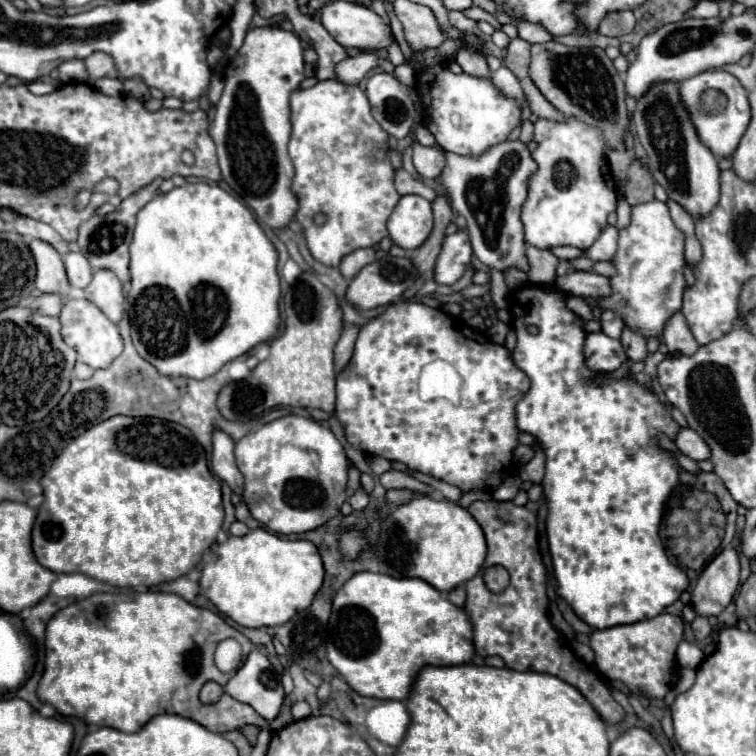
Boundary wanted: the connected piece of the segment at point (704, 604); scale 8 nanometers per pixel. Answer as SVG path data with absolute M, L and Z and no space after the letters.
M728 547L706 565L706 569L702 571L692 589L690 603L696 615L700 617L720 615L738 589L738 577L740 577L738 553L732 547Z

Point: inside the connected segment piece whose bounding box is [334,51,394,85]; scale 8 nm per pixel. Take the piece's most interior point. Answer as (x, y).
(351, 71)

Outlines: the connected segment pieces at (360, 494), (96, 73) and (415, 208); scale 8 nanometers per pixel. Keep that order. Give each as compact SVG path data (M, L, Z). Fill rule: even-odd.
M360 487L360 489L348 499L348 503L352 505L352 509L364 509L364 507L368 505L368 493Z
M92 53L90 57L84 59L84 67L86 67L86 73L88 73L88 81L90 85L94 85L96 79L100 77L116 77L116 69L114 69L114 63L112 63L112 57L106 55L106 53Z
M404 195L388 217L388 235L402 249L416 249L432 231L432 207L420 195Z

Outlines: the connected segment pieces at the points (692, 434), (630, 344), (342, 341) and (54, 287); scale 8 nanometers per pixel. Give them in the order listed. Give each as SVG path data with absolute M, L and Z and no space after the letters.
M686 427L686 429L680 429L680 431L676 433L674 443L676 443L676 447L678 447L684 455L692 457L694 461L702 461L702 459L708 459L708 457L710 457L708 445L700 439L700 435L696 435L696 431L692 431L692 429L688 429L688 427Z
M624 329L622 333L622 339L624 343L624 351L626 351L626 357L632 361L632 363L638 363L638 361L644 361L646 359L646 341L644 337L638 333L638 331L632 331L632 329Z
M344 327L342 337L338 339L336 349L334 349L334 369L336 371L342 371L348 365L348 359L352 357L352 351L354 351L356 335L358 335L358 327Z
M34 239L28 243L32 257L36 261L36 289L42 293L58 293L58 295L68 295L70 291L70 283L66 279L66 271L64 271L64 263L60 253L40 241Z

